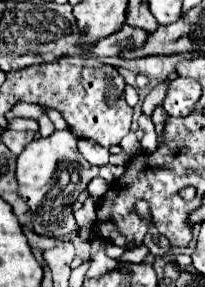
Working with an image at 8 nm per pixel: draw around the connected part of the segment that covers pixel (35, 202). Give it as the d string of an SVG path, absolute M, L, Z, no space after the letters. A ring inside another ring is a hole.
M56 130L50 138L32 140L16 162L18 194L28 204L32 214L32 230L38 236L62 238L78 234L82 228L76 224L72 214L72 204L78 200L80 192L86 190L94 176L90 164L78 152L78 138L70 130Z

